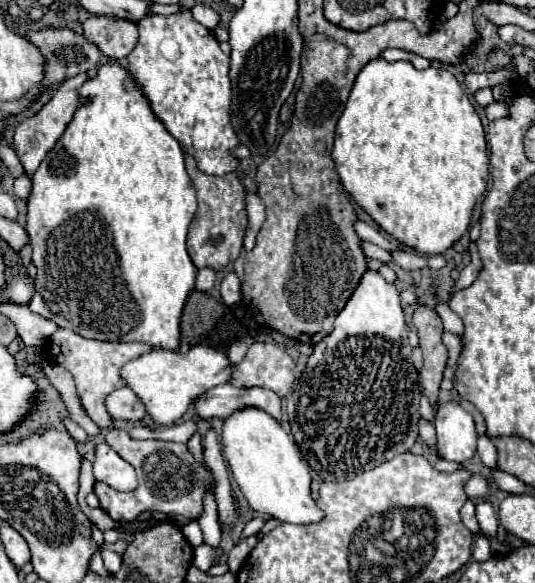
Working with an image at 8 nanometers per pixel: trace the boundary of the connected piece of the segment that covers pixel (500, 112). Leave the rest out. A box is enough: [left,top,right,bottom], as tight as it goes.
[484,104,508,122]

